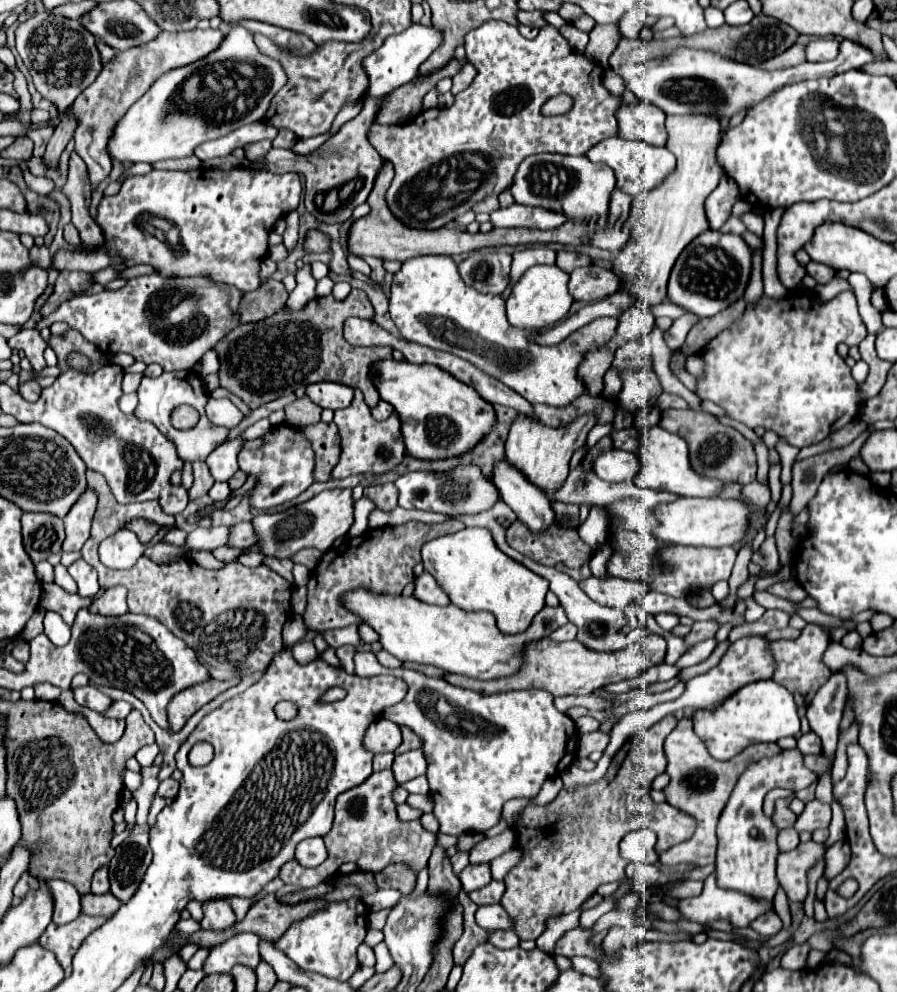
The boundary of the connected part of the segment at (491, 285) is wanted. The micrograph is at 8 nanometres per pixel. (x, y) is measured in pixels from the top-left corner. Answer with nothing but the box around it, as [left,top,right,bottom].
[458,250,510,294]

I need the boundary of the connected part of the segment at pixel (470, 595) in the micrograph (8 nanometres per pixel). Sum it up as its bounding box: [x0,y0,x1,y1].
[422,528,548,634]

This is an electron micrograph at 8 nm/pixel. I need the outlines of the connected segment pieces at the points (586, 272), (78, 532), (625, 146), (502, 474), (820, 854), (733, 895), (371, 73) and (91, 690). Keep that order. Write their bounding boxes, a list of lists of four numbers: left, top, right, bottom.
[[568,264,620,302],[62,488,98,552],[586,138,676,194],[492,462,556,532],[778,842,824,902],[678,872,774,928],[364,24,444,96],[72,684,110,712]]

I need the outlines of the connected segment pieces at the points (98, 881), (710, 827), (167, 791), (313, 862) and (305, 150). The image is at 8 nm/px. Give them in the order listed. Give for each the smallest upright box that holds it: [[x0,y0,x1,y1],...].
[[92,866,108,894],[660,718,782,866],[156,778,178,800],[296,836,326,866],[294,134,330,154]]

